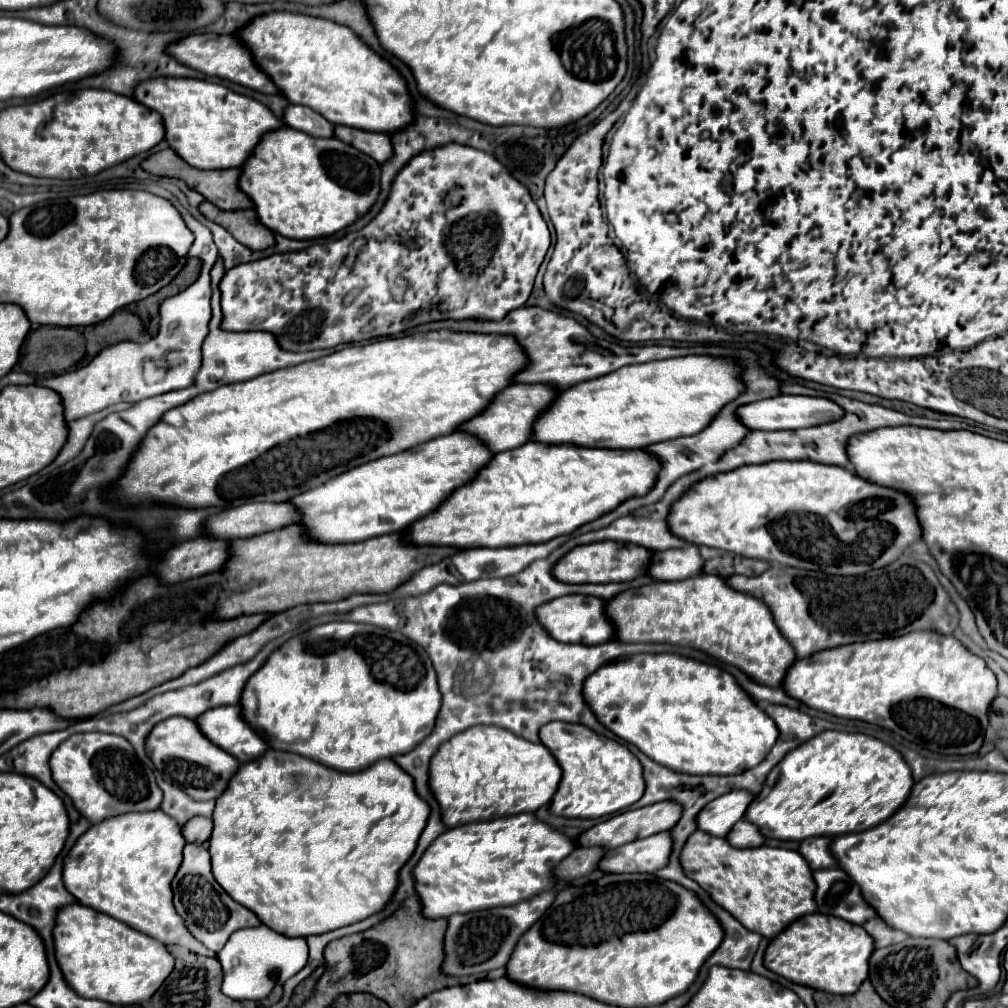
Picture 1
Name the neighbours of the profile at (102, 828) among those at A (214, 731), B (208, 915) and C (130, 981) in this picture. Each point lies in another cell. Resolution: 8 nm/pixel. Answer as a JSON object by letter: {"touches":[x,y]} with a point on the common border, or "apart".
{"A":"apart","B":{"touches":[176,910]},"C":{"touches":[121,921]}}

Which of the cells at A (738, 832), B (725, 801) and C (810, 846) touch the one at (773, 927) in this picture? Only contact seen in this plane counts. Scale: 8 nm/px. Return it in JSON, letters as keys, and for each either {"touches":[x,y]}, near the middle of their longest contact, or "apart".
{"A":{"touches":[741,847]},"B":{"touches":[709,833]},"C":{"touches":[805,859]}}

